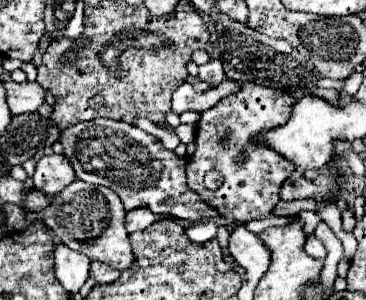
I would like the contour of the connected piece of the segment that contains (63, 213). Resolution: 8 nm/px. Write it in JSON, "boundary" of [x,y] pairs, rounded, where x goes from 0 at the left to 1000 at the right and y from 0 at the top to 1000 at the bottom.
{"boundary":[[[230,603],[191,610],[175,637],[148,650],[148,677],[109,710],[126,750],[169,797],[169,810],[213,843],[246,857],[246,870],[290,877],[306,897],[339,903],[361,890],[366,843],[350,810],[350,777],[339,757],[344,703],[322,663],[322,650],[279,617],[246,617]]]}

